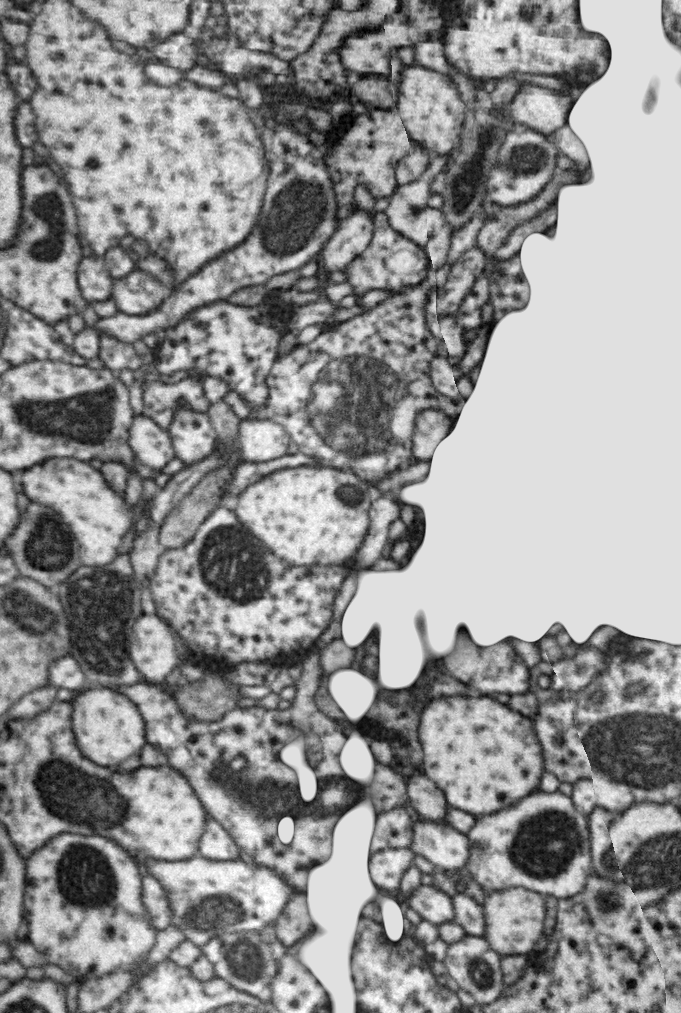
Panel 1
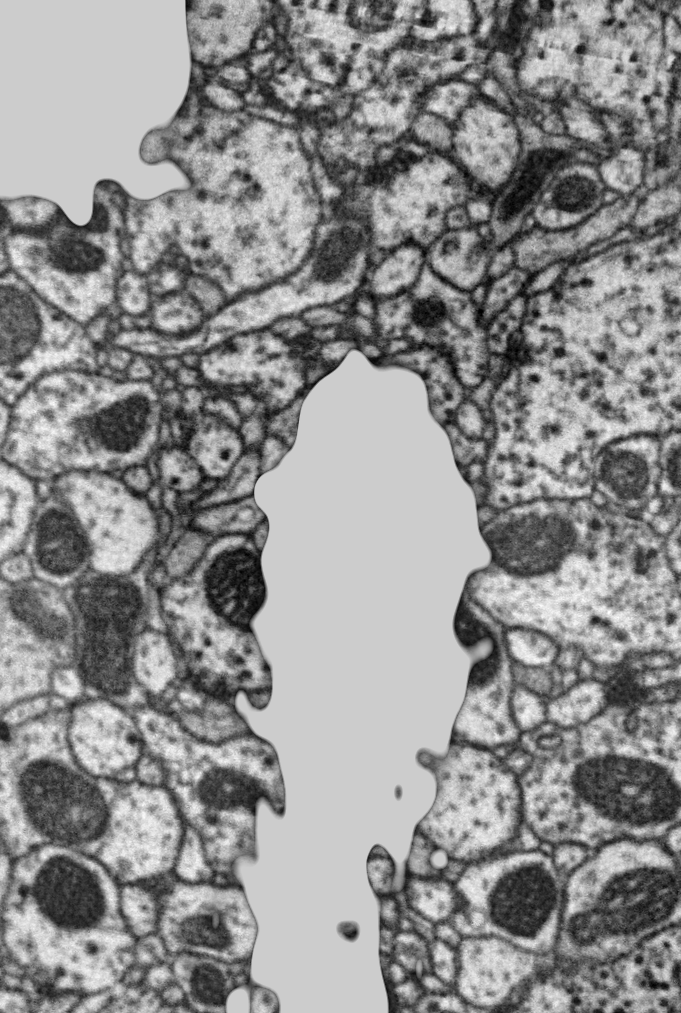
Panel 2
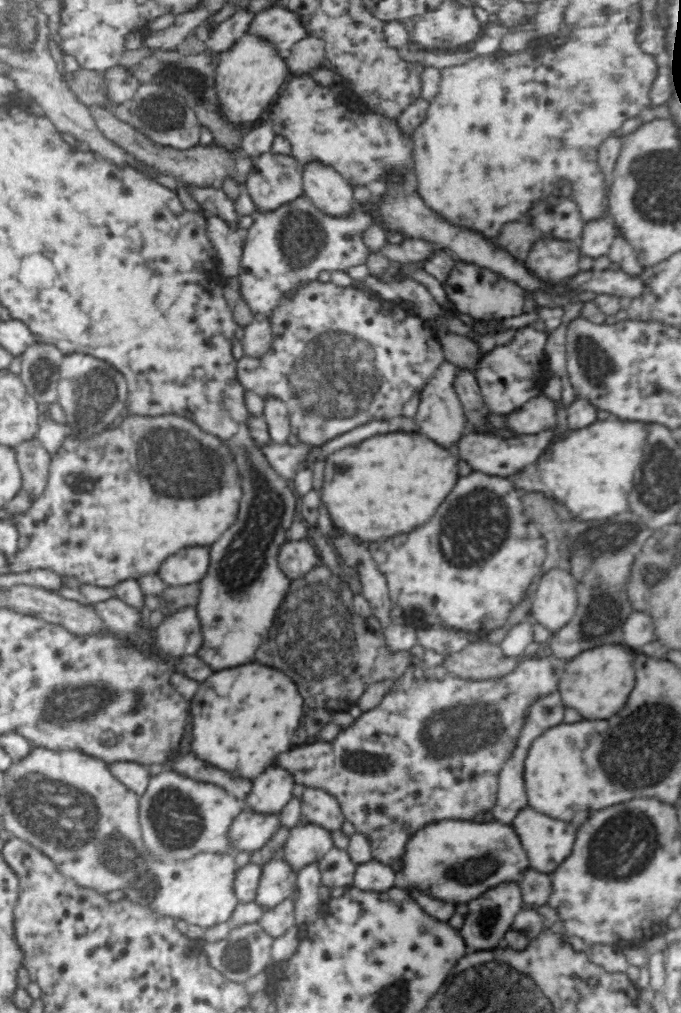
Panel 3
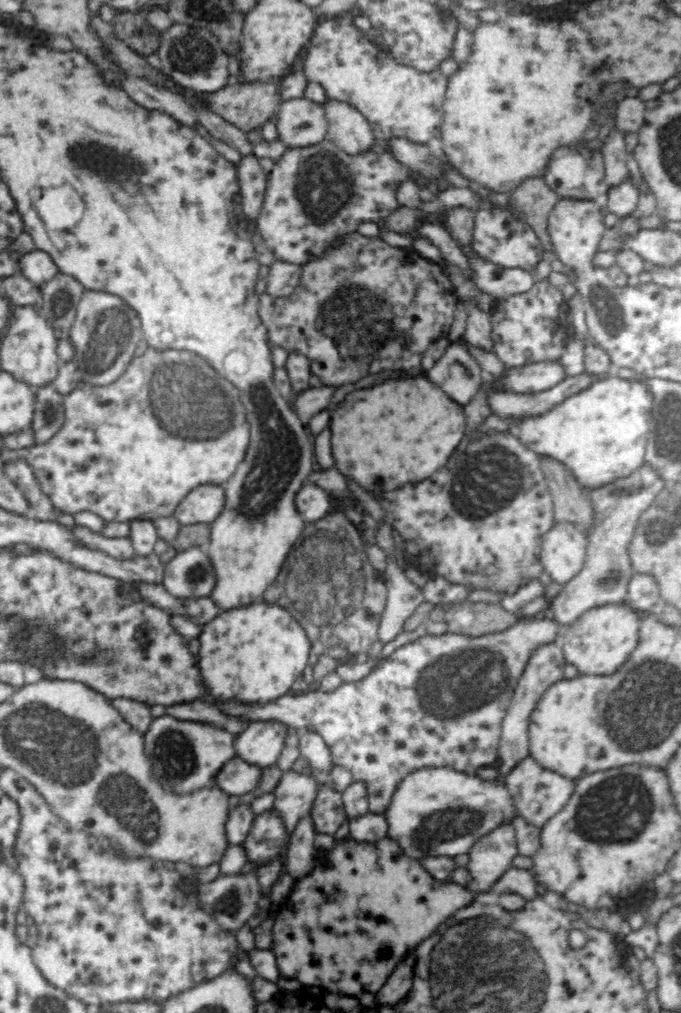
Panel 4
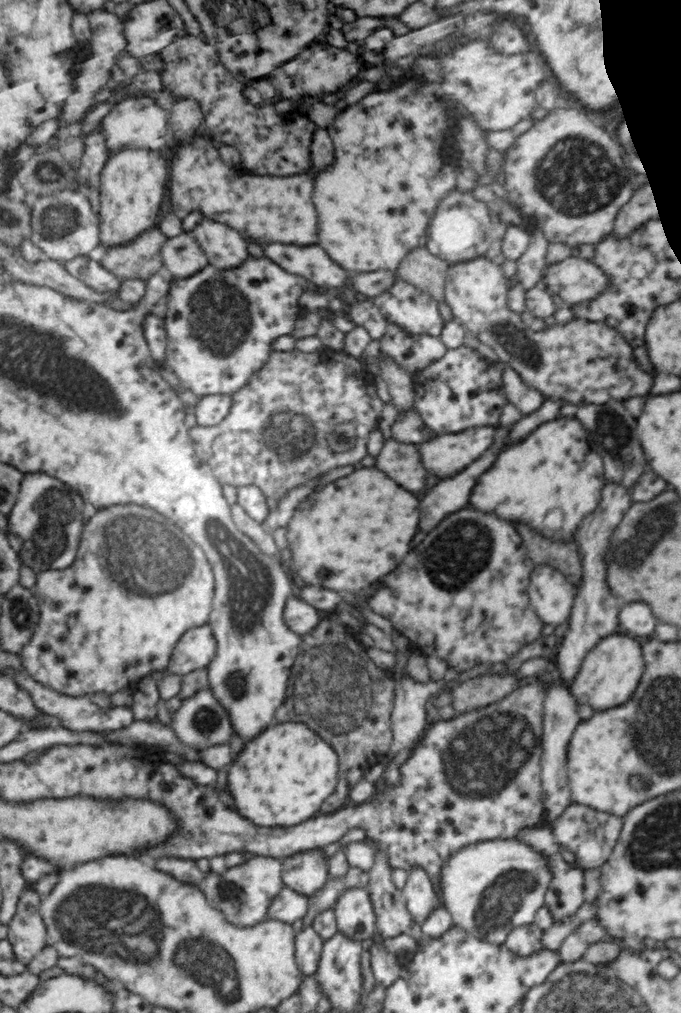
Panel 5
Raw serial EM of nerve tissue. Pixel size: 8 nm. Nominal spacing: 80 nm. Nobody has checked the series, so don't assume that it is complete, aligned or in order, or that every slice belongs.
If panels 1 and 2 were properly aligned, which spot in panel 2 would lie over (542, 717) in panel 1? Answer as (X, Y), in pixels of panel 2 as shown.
(534, 775)

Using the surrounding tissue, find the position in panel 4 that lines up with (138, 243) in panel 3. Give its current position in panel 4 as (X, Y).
(162, 182)

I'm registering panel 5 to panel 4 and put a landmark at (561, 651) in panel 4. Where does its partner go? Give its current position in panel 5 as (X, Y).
(576, 696)

